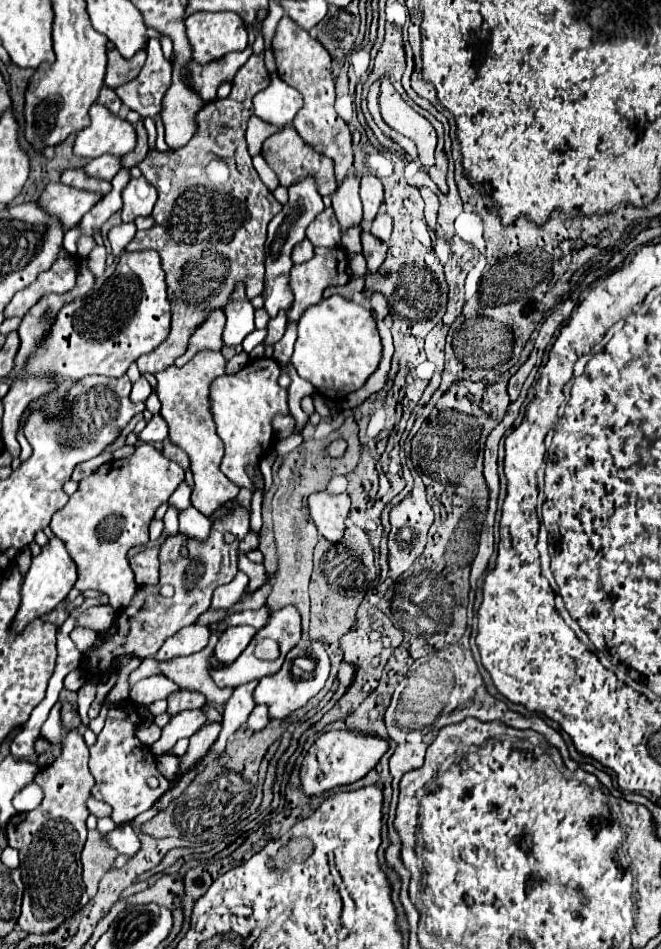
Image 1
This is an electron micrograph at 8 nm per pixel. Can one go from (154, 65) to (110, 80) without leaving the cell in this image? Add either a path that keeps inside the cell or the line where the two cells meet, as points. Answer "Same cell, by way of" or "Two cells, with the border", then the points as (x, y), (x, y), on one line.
Two cells, with the border (115, 89), (130, 82), (139, 75), (146, 60), (145, 46)

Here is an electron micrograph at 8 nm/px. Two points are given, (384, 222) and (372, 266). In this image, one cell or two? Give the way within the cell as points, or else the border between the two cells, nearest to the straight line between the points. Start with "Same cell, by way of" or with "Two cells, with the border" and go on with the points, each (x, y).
Two cells, with the border (369, 226), (369, 229), (375, 235), (375, 238), (378, 238), (379, 240), (388, 243)

